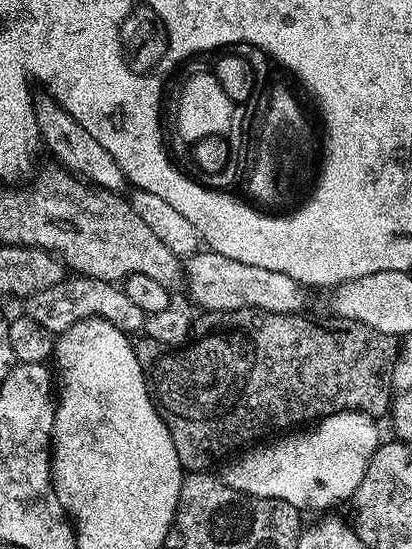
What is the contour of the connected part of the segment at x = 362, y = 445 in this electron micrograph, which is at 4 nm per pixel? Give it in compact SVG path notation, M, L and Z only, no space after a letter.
M335 412L306 430L292 431L287 440L271 438L266 441L267 448L248 447L239 454L244 456L236 455L230 461L232 464L221 472L221 479L247 496L277 498L300 510L327 508L346 496L347 499L354 497L361 486L369 462L381 443L375 424L378 423L364 412Z

